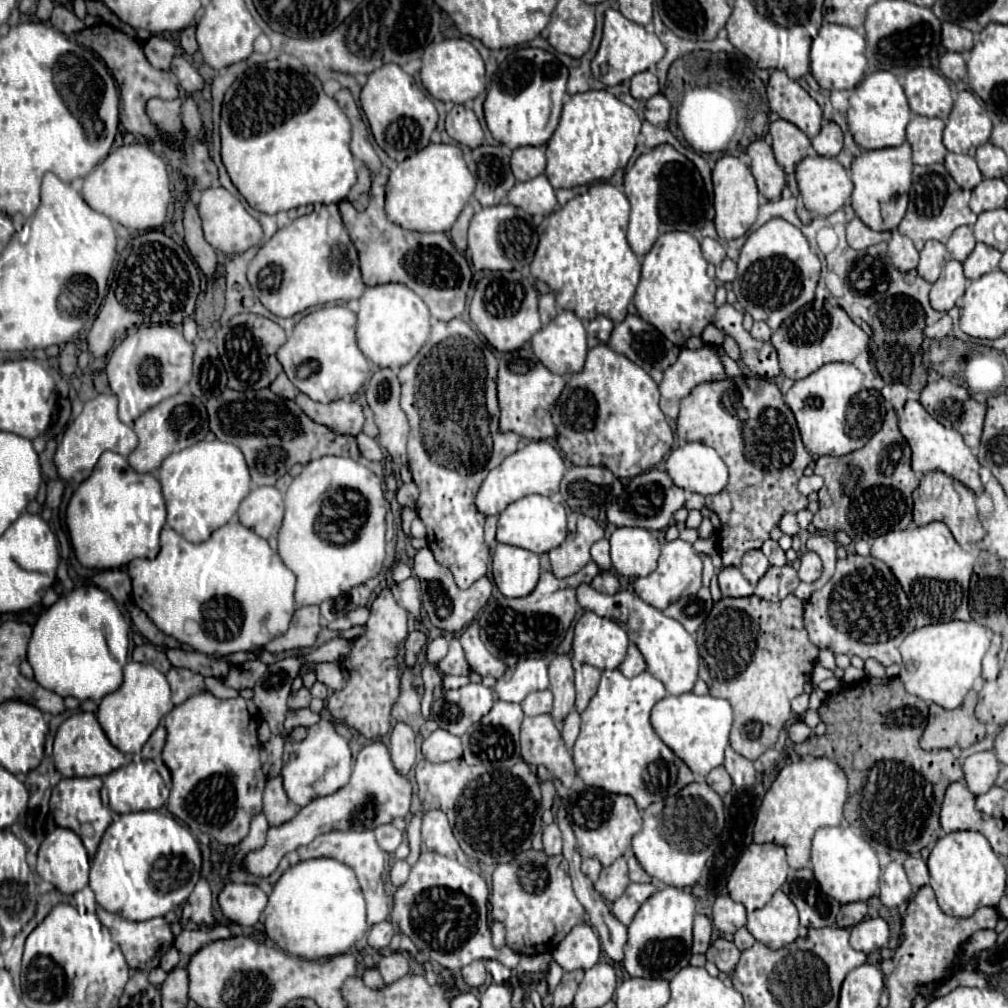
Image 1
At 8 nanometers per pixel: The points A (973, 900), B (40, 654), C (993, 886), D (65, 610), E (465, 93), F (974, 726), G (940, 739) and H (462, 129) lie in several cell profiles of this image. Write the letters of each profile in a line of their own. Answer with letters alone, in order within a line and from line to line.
A C
B D
E
F G
H

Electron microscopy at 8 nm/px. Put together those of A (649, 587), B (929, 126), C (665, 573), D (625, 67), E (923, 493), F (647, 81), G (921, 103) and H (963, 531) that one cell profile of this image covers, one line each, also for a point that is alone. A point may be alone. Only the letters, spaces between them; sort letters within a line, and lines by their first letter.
A C
B
D
E H
F
G

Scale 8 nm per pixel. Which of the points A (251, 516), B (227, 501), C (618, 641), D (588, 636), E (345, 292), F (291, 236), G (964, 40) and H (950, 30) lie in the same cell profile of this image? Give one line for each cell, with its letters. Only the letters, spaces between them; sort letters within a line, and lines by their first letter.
A
B
C D
E F
G H

